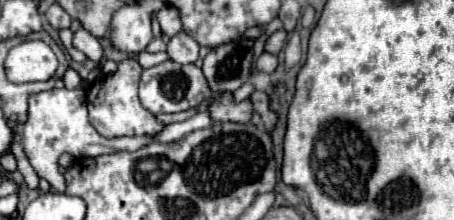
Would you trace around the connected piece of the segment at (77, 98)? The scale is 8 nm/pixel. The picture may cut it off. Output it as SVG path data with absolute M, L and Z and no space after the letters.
M53 88L47 92L33 94L29 98L29 118L27 118L25 130L23 130L23 148L25 148L25 154L31 162L31 166L35 168L35 172L41 178L45 178L55 192L63 192L65 190L65 178L59 172L59 164L57 164L57 160L63 152L73 154L75 159L95 158L95 156L103 156L104 154L115 154L121 150L137 150L137 148L151 144L151 142L173 142L173 140L179 140L179 138L191 134L193 130L201 130L201 128L207 128L211 124L213 124L211 114L199 112L185 122L169 124L167 130L163 130L163 134L159 134L159 138L103 138L87 120L85 90L83 88L75 88L75 90Z

